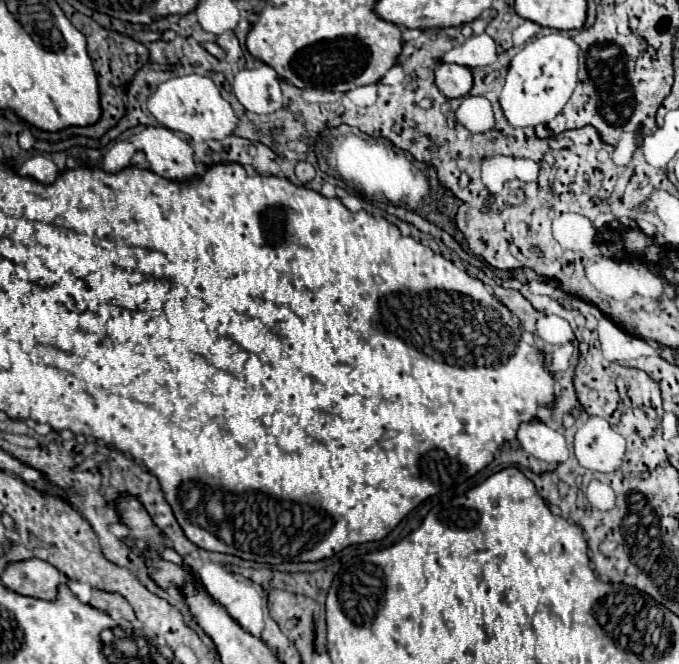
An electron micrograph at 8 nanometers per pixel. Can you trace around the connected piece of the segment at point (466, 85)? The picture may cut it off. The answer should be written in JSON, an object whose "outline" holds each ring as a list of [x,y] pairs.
{"outline":[[[440,64],[436,68],[436,86],[446,98],[462,98],[472,88],[472,72],[460,64]]]}

